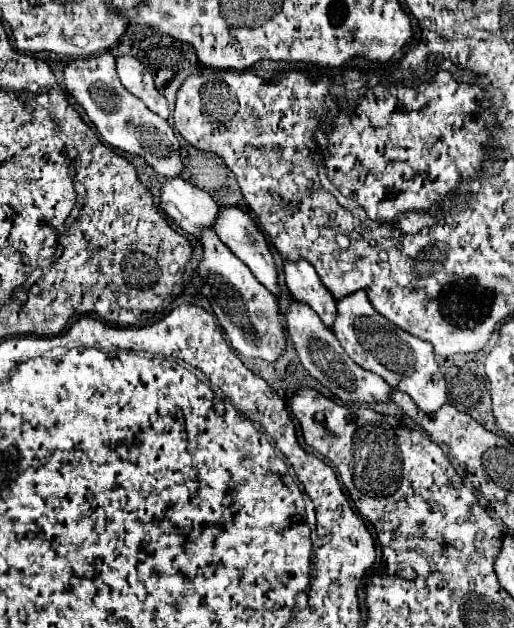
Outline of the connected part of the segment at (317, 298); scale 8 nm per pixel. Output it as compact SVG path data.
M283 260L283 270L291 296L307 302L325 326L331 326L335 320L335 298L323 288L315 268L307 260Z

